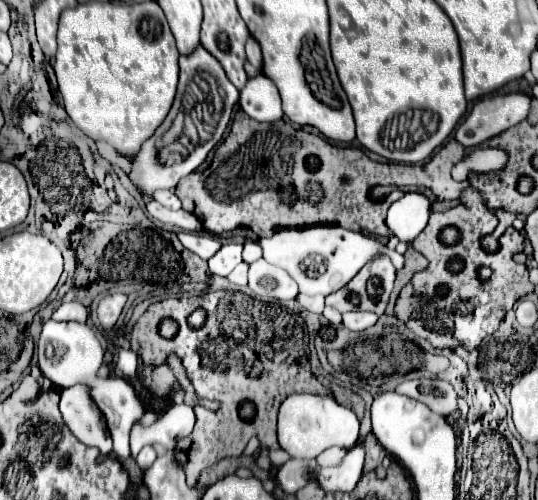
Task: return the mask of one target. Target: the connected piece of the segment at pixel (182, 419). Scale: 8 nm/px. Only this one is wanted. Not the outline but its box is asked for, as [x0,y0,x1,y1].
[130,404,194,456]

